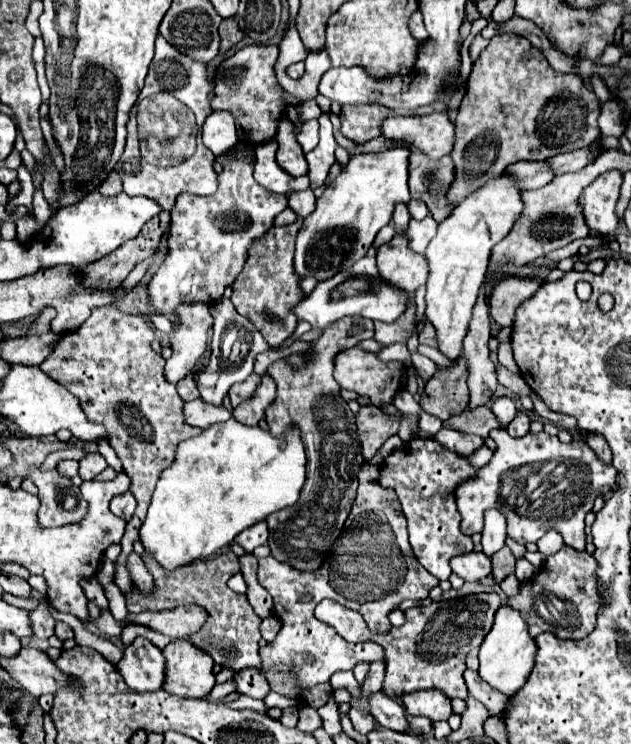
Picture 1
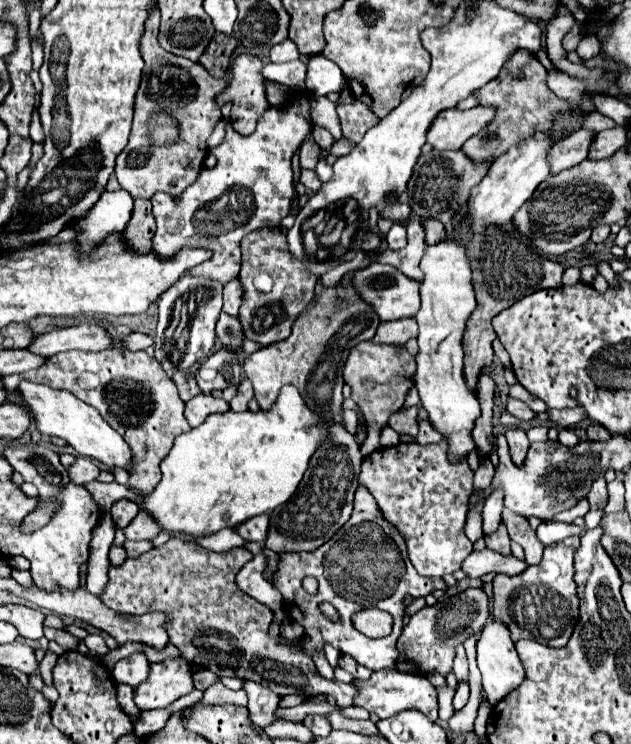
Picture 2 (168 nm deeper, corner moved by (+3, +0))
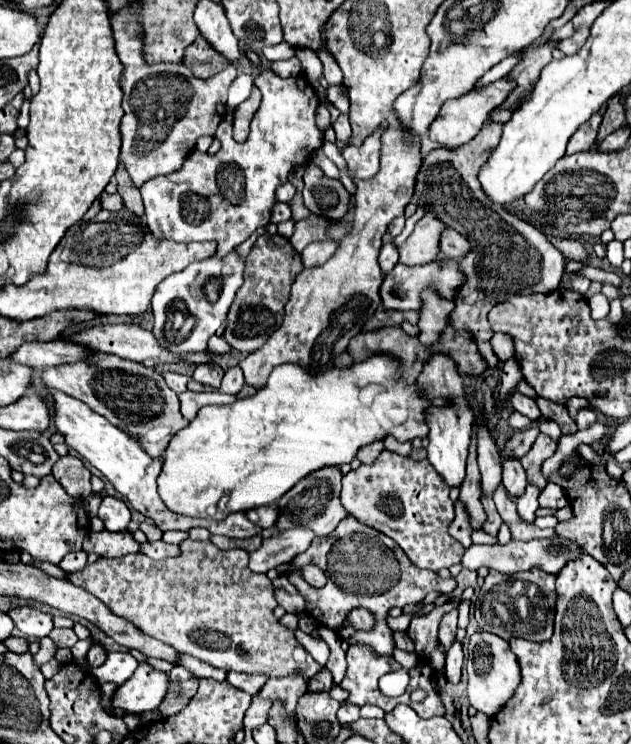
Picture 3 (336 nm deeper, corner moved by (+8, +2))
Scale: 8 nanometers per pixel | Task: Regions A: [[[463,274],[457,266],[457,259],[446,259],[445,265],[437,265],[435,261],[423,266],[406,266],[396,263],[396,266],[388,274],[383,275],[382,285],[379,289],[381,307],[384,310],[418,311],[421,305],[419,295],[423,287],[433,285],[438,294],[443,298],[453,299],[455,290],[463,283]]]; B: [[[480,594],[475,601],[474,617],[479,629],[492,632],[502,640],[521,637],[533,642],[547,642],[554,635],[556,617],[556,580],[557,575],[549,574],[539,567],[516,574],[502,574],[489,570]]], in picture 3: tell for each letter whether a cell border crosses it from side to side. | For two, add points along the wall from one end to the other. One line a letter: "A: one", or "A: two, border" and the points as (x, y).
A: one
B: one

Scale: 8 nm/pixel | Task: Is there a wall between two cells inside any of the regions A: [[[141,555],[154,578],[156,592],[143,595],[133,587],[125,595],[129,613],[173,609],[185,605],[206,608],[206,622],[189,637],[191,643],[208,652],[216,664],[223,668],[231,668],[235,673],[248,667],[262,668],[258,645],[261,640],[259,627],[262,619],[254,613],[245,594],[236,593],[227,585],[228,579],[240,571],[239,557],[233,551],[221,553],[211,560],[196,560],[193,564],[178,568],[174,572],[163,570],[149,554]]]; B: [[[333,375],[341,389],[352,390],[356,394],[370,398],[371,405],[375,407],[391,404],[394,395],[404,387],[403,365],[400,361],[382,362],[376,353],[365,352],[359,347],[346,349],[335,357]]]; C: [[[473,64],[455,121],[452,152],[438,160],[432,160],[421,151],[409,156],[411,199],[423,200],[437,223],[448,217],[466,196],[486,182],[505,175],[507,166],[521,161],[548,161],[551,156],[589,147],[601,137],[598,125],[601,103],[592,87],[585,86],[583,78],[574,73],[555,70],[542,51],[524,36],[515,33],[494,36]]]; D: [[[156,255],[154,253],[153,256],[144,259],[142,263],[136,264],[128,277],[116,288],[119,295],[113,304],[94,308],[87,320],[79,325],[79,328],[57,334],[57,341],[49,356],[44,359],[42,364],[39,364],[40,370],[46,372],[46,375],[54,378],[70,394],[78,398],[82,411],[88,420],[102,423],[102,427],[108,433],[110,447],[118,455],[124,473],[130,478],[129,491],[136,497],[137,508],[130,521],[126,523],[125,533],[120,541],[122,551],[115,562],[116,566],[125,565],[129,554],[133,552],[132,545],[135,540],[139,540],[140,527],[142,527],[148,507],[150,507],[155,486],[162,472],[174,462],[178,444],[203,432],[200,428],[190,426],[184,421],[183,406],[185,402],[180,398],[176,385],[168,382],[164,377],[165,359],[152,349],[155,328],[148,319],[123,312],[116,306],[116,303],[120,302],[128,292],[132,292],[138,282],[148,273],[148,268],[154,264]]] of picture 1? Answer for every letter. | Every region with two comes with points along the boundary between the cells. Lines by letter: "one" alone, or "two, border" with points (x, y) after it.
A: one
B: one
C: two, border (448, 155), (453, 162), (453, 179), (444, 198), (452, 207)
D: one

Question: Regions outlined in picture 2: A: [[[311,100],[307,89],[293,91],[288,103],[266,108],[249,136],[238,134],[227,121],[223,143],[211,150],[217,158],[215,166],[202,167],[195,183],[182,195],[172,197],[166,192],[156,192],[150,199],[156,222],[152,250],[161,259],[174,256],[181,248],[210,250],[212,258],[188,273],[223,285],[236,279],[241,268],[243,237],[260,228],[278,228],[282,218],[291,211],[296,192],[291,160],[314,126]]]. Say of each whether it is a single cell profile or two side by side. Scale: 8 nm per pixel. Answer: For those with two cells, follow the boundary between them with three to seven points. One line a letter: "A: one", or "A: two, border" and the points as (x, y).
A: one

